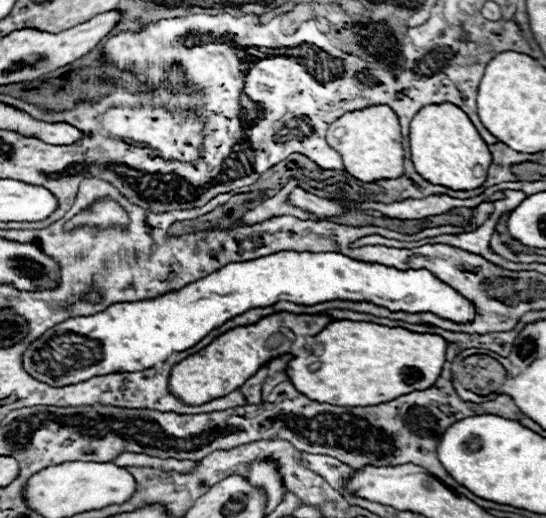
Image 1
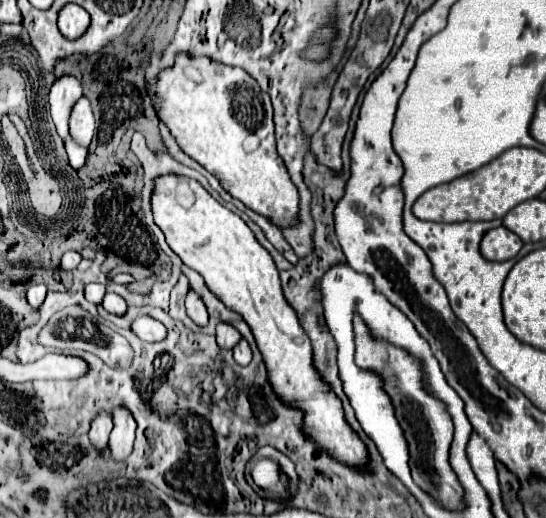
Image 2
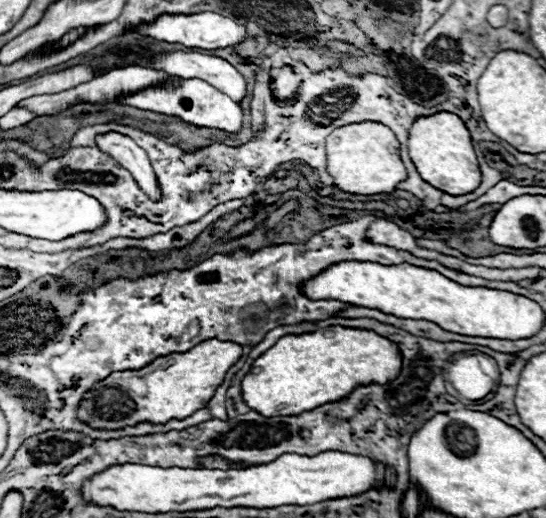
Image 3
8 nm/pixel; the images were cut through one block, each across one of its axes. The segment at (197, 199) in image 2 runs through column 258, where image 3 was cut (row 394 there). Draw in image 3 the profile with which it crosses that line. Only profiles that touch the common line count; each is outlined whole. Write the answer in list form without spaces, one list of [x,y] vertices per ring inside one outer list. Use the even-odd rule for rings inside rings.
[[[326,326],[306,334],[288,334],[282,336],[268,352],[264,352],[254,364],[252,370],[242,380],[242,394],[246,404],[252,410],[258,410],[262,416],[280,416],[280,414],[300,414],[314,410],[326,402],[336,402],[348,396],[360,384],[388,384],[392,378],[398,378],[402,370],[402,354],[398,344],[388,338],[360,328],[344,326]]]

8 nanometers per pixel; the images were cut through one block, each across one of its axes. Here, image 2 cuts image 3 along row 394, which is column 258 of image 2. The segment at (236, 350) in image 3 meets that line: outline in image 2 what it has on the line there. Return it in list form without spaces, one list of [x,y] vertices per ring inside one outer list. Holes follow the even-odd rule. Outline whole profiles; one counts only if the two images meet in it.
[[[178,52],[174,64],[160,70],[160,74],[156,76],[156,84],[146,84],[146,92],[152,98],[152,106],[158,118],[168,126],[180,148],[202,168],[206,168],[214,178],[218,178],[220,186],[228,194],[244,202],[254,212],[266,216],[276,226],[296,224],[298,190],[292,184],[286,166],[276,152],[270,96],[260,90],[258,82],[248,76],[244,68],[226,66],[208,56],[190,56],[186,52]]]

